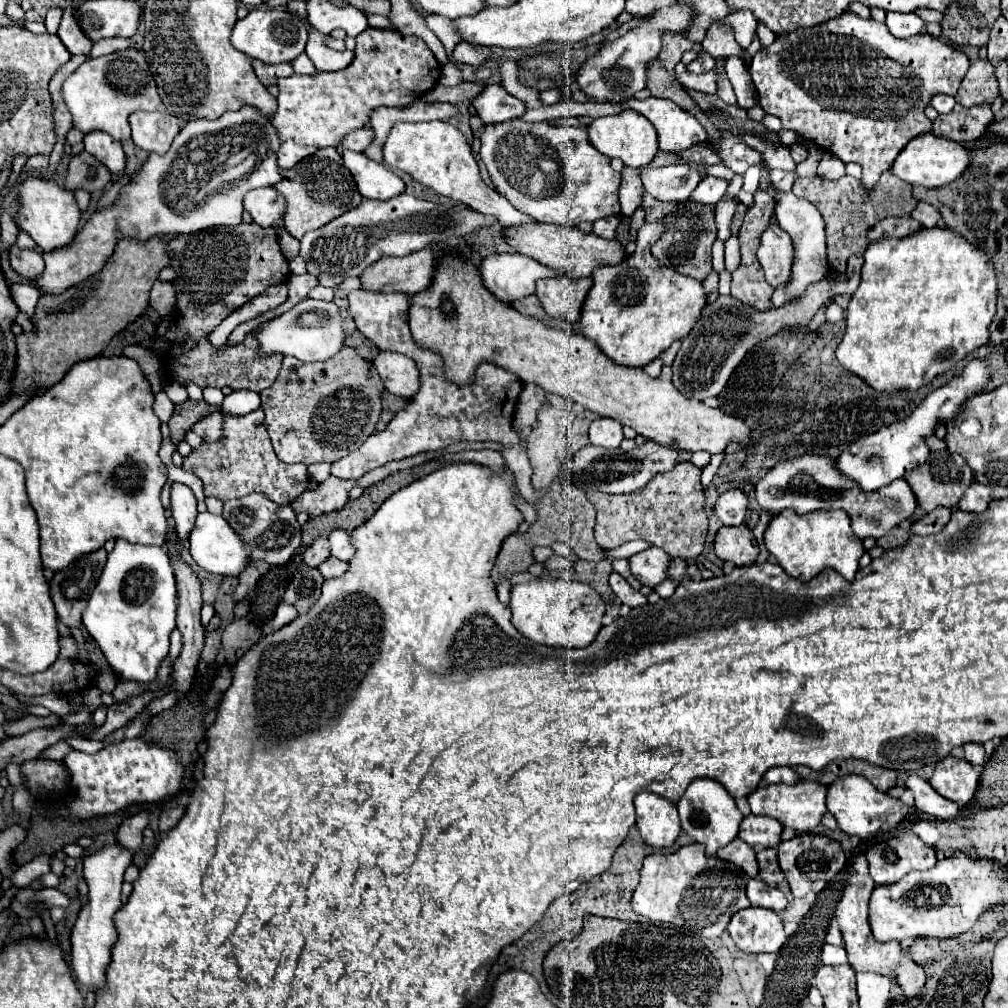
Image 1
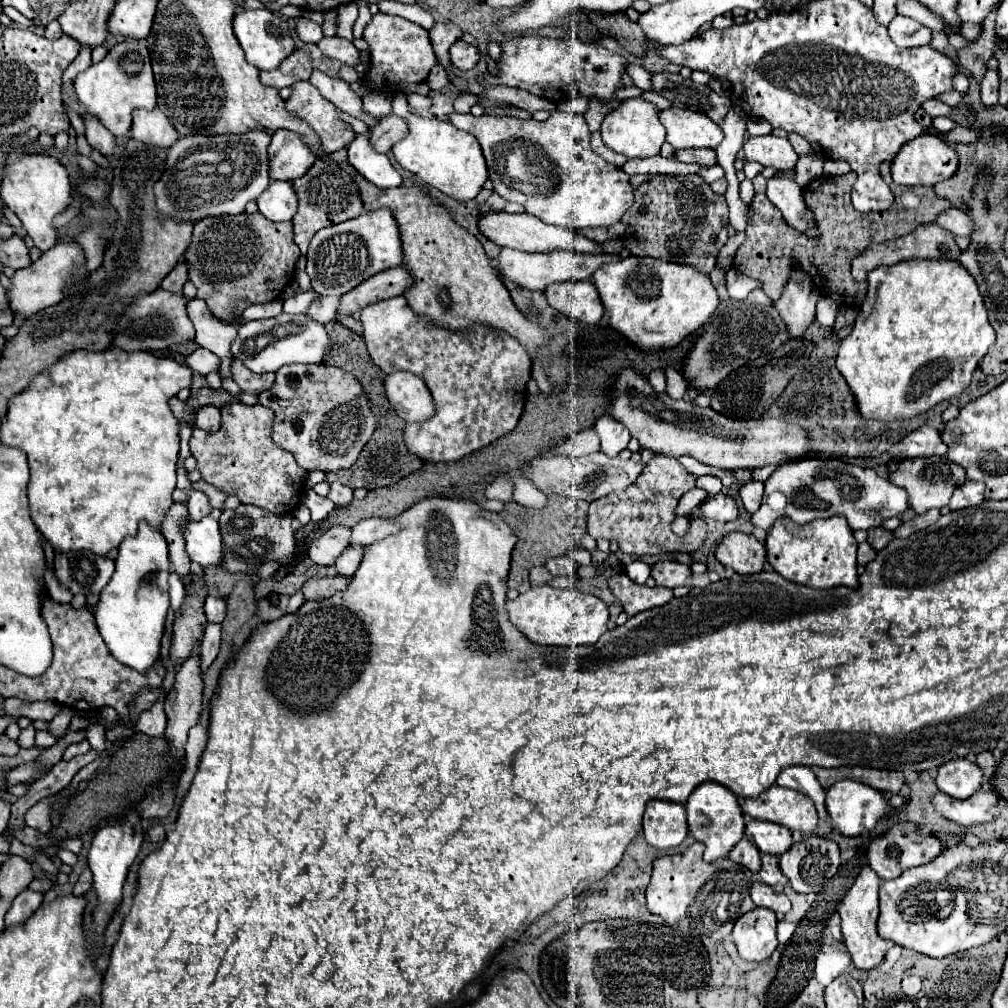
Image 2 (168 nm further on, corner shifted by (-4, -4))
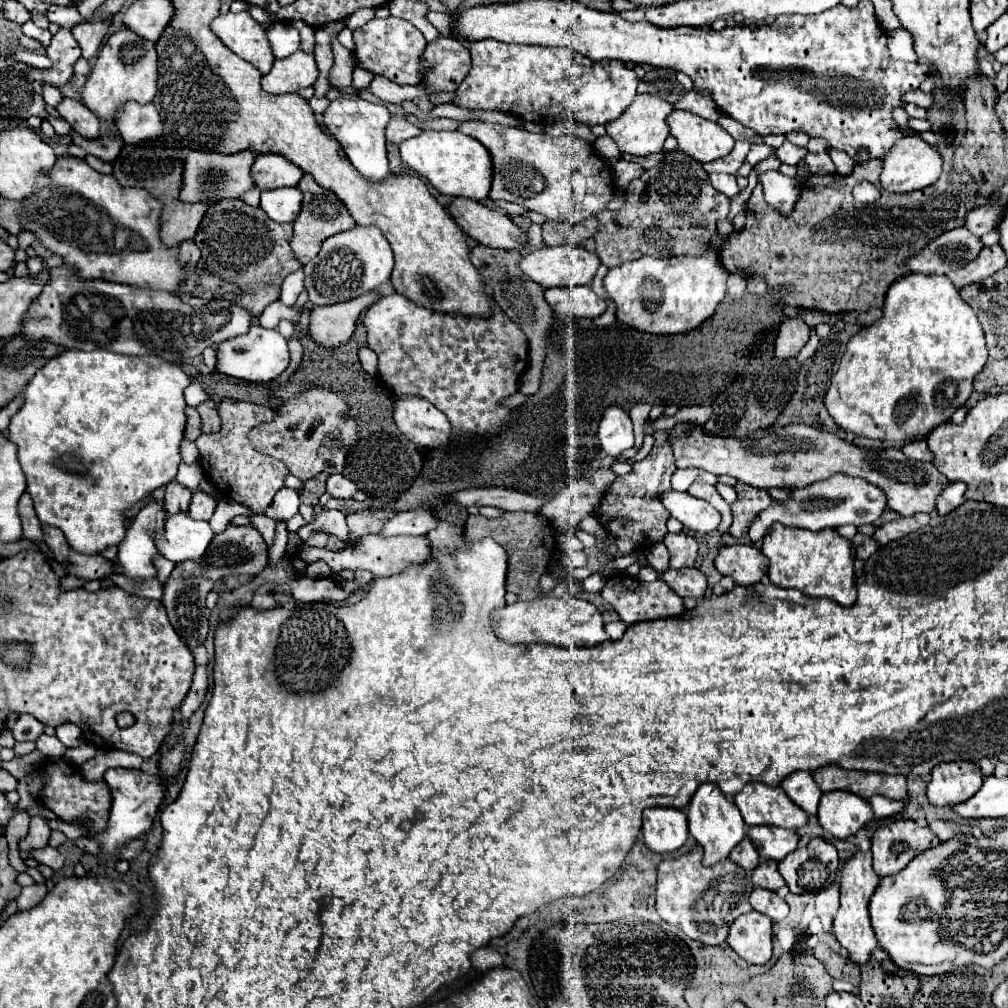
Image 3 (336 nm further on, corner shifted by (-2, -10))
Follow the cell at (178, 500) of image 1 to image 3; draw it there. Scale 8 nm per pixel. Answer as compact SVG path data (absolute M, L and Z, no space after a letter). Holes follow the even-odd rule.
M195 492L191 498L191 506L189 506L189 514L197 520L211 520L213 512L215 512L215 498L205 494L205 492Z

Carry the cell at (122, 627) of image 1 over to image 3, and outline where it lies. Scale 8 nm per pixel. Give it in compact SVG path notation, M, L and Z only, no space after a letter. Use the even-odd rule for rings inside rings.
M151 500L147 506L139 510L133 526L127 530L123 542L119 544L117 562L123 566L123 574L127 578L145 580L155 578L153 556L159 554L155 548L153 536L163 532L165 524L165 508L163 502Z

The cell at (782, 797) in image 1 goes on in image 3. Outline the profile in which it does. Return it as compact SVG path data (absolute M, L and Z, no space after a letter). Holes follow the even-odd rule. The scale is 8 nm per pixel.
M749 782L735 796L735 804L747 826L781 826L789 830L799 830L807 824L807 814L795 806L789 796L777 786L765 786L759 782Z

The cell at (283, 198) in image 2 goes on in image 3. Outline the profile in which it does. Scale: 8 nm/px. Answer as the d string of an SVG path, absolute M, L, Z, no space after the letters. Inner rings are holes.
M277 188L261 192L261 208L275 222L293 222L299 216L303 194L299 188Z

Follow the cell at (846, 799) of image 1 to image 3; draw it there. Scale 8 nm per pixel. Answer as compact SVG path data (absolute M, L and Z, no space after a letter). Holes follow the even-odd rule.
M833 790L823 794L817 818L823 830L829 830L835 838L849 838L869 820L873 820L873 810L869 802L857 794L847 790Z

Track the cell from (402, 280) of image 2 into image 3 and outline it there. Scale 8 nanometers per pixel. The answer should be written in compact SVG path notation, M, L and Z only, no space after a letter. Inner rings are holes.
M369 292L343 304L315 308L309 322L309 336L325 348L347 344L355 332L355 320L365 308L377 302L377 298L379 296L375 292Z

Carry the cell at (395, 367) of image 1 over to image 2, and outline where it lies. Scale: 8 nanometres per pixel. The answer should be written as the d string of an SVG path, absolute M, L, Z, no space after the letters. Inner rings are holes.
M411 372L387 374L385 392L389 404L407 422L423 422L435 412L425 382Z

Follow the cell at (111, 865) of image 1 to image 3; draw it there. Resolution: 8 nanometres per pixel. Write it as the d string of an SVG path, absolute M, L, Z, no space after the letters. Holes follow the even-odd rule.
M109 768L103 774L103 780L107 782L111 794L113 794L113 806L111 806L111 818L109 818L109 828L105 832L99 834L89 834L83 827L63 822L62 820L47 820L51 830L59 830L63 832L67 838L76 840L81 836L91 836L101 844L101 860L117 860L117 846L131 842L139 836L143 836L151 824L153 818L159 810L159 804L165 796L165 788L163 782L159 782L157 774L145 774L143 770L127 770L127 768Z

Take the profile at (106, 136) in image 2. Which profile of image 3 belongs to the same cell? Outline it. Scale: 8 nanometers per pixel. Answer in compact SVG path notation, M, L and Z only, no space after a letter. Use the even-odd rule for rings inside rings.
M63 98L57 104L57 112L71 124L71 128L83 138L99 138L99 120L97 116L83 106L83 102Z

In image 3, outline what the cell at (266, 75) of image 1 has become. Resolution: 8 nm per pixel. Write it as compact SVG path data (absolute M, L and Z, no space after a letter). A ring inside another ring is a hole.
M297 50L289 58L275 60L269 74L263 76L263 90L269 94L289 94L311 86L317 80L317 64L313 54Z

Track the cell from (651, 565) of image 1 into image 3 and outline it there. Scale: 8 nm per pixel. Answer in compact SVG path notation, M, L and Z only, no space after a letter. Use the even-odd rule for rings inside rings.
M669 568L661 578L681 596L681 598L697 598L701 600L707 590L707 578L697 568Z

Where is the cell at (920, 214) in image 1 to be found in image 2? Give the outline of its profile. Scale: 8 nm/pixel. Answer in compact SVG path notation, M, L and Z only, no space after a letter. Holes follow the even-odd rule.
M949 208L949 210L941 212L941 216L937 216L935 224L939 224L941 228L945 228L953 234L961 234L961 236L969 236L973 232L971 218L957 208Z

